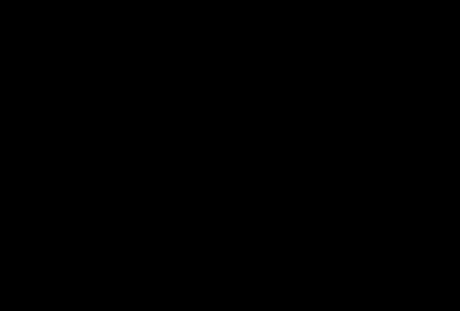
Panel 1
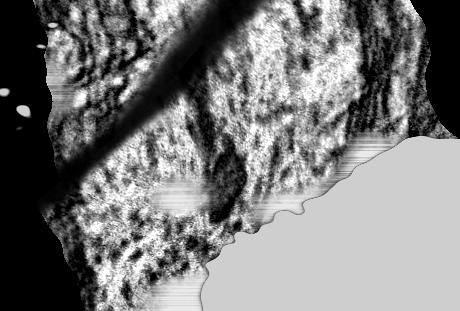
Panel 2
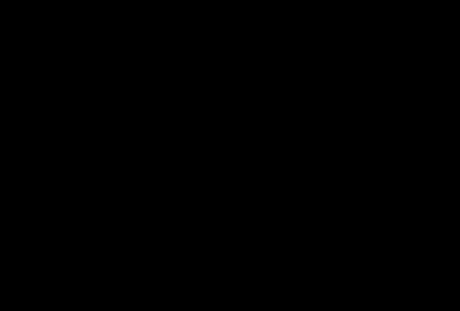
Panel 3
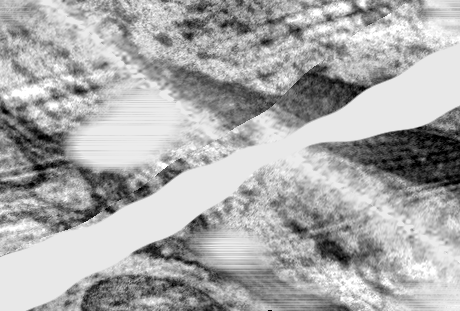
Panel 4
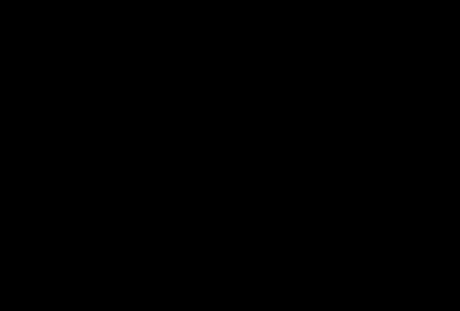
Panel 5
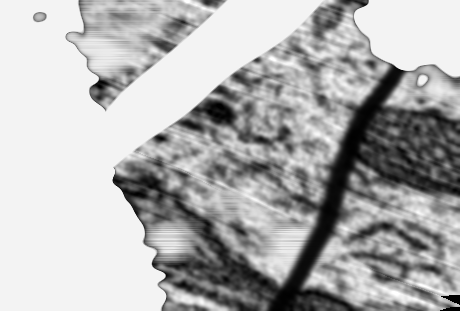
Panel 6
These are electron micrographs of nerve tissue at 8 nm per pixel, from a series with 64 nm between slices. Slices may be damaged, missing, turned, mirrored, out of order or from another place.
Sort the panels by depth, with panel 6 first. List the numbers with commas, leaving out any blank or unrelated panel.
6, 2, 4

